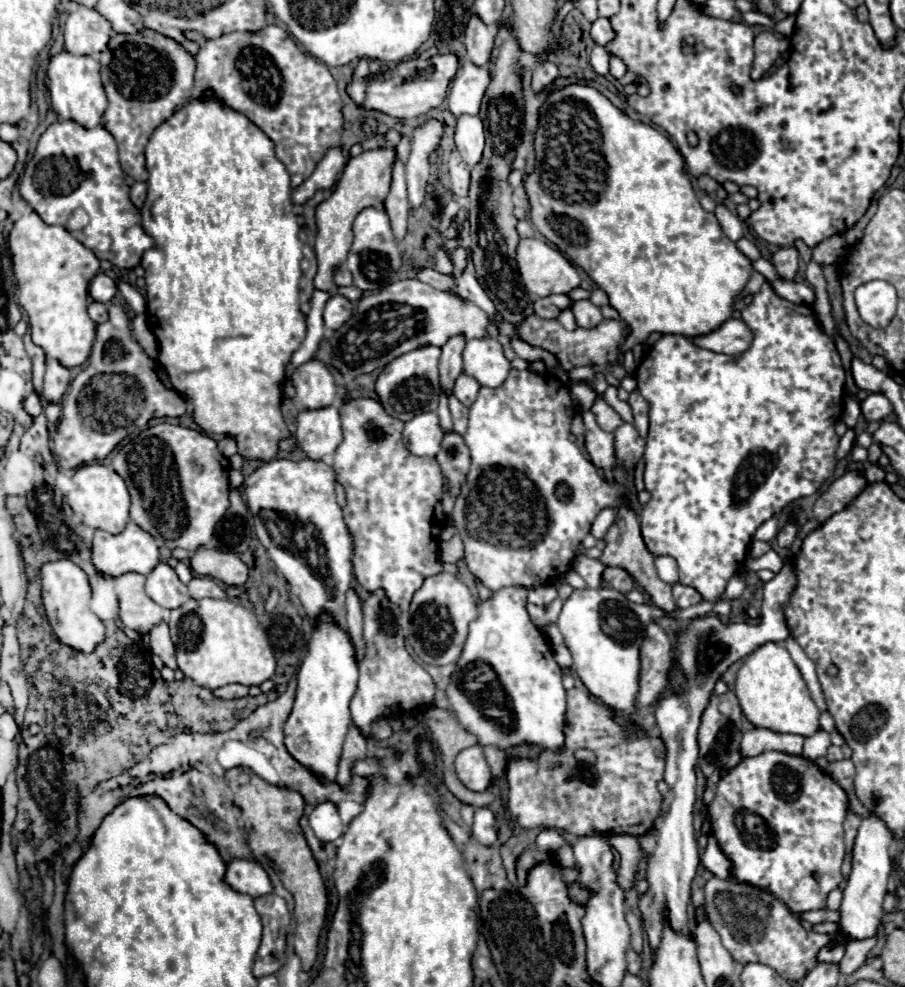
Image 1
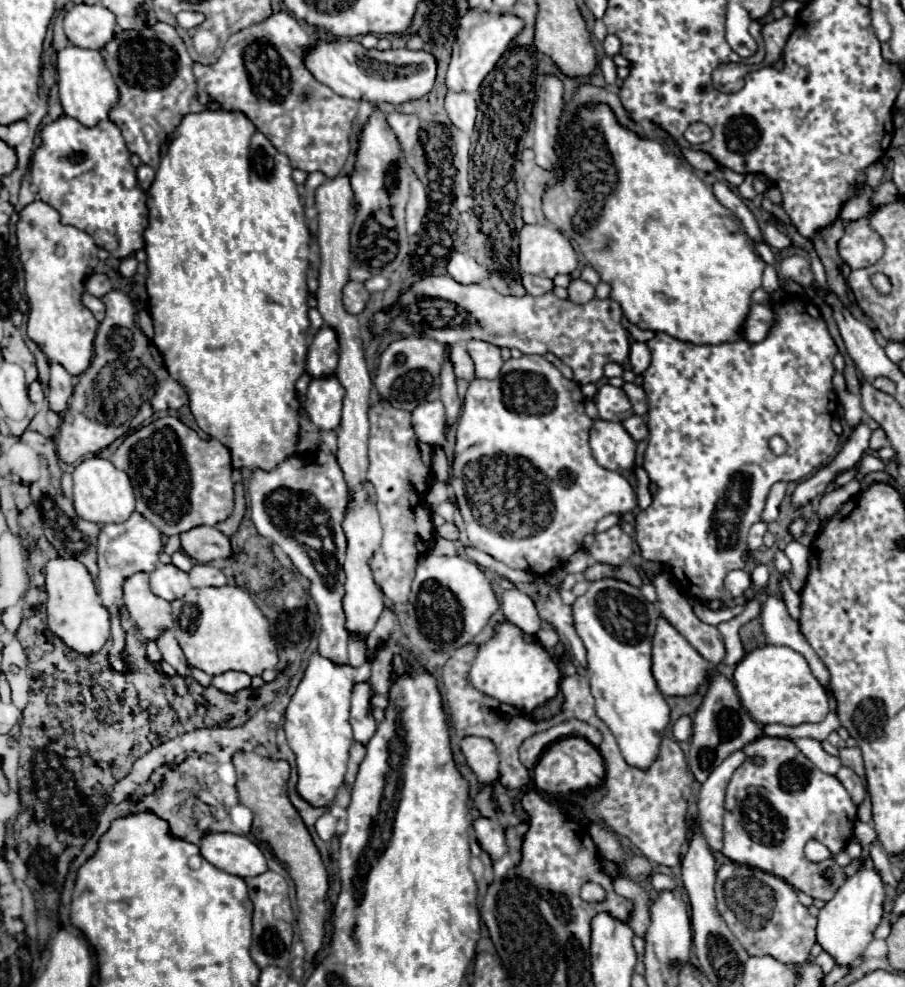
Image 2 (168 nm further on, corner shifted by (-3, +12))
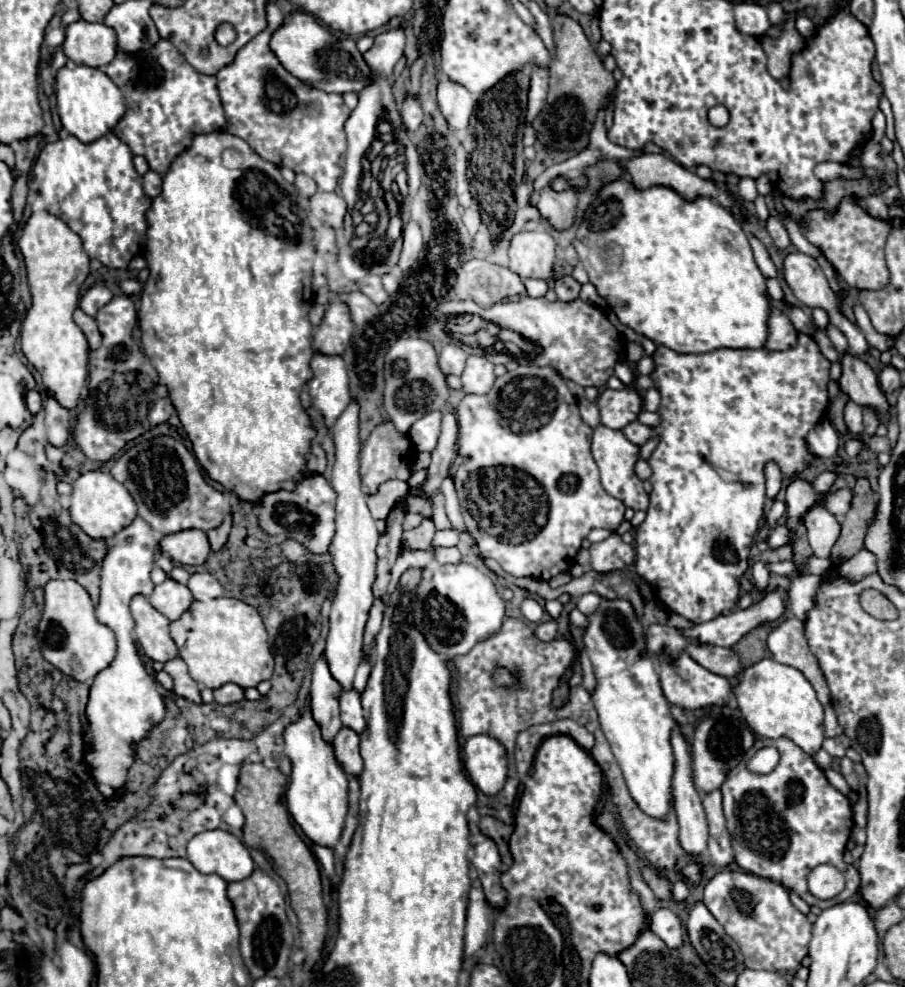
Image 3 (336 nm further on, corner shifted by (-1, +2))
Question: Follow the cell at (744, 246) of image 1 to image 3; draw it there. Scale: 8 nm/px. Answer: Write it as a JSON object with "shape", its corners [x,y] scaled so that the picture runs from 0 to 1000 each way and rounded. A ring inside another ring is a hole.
{"shape":[[[859,282],[846,283],[846,291],[849,299],[857,305],[866,303],[866,296],[864,294],[862,285]]]}

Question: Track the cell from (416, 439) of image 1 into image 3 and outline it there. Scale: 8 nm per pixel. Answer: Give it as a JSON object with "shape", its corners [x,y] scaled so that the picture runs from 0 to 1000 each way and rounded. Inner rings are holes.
{"shape":[[[478,415],[478,417],[470,419],[467,424],[463,424],[452,436],[452,444],[459,452],[459,456],[476,458],[483,450],[485,434],[487,434],[487,417],[485,415]]]}

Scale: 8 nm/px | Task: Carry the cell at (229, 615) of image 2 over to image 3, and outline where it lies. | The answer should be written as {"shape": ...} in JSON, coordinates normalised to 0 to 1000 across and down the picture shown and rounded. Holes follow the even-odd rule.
{"shape":[[[242,604],[231,610],[215,608],[198,628],[189,630],[189,646],[196,652],[198,665],[207,671],[211,687],[233,699],[251,691],[277,697],[297,689],[302,683],[303,663],[295,652],[291,628],[280,614],[262,606]]]}

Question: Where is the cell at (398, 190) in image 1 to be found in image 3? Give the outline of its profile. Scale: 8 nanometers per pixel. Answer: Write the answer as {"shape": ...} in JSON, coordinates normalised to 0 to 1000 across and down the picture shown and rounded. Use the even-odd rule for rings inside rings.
{"shape":[[[450,99],[443,107],[443,122],[445,122],[445,128],[452,132],[452,134],[459,134],[463,128],[465,128],[465,122],[467,122],[467,111],[465,111],[465,105],[456,99]]]}

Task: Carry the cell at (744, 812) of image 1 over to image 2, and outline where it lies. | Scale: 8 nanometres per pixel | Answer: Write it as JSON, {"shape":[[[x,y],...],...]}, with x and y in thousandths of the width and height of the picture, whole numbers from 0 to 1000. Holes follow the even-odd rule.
{"shape":[[[841,746],[828,754],[821,756],[823,762],[823,772],[810,782],[806,796],[803,796],[803,811],[801,811],[801,857],[799,857],[799,865],[803,869],[808,869],[814,875],[823,875],[830,879],[839,879],[845,881],[850,886],[856,886],[861,890],[865,890],[870,896],[874,896],[878,902],[885,902],[898,910],[907,910],[912,914],[916,914],[923,904],[931,898],[931,894],[936,892],[934,888],[934,879],[929,879],[923,873],[923,865],[929,863],[938,851],[938,847],[943,845],[945,839],[945,831],[947,831],[947,817],[943,815],[938,802],[934,800],[934,796],[903,780],[878,756],[878,752],[867,750],[867,748],[852,748],[852,746]],[[832,766],[841,766],[845,768],[843,776],[834,776],[830,772]],[[894,851],[905,851],[907,855],[912,855],[918,863],[918,869],[909,871],[909,873],[894,873],[887,865],[887,859]],[[912,879],[920,879],[923,888],[920,890],[912,890],[909,881]]]}

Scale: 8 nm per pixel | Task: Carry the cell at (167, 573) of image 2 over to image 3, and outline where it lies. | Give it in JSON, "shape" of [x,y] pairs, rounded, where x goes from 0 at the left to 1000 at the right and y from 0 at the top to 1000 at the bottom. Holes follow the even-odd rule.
{"shape":[[[185,586],[180,592],[173,592],[165,604],[169,616],[173,616],[187,628],[196,628],[213,610],[213,602],[204,592],[198,592]]]}

